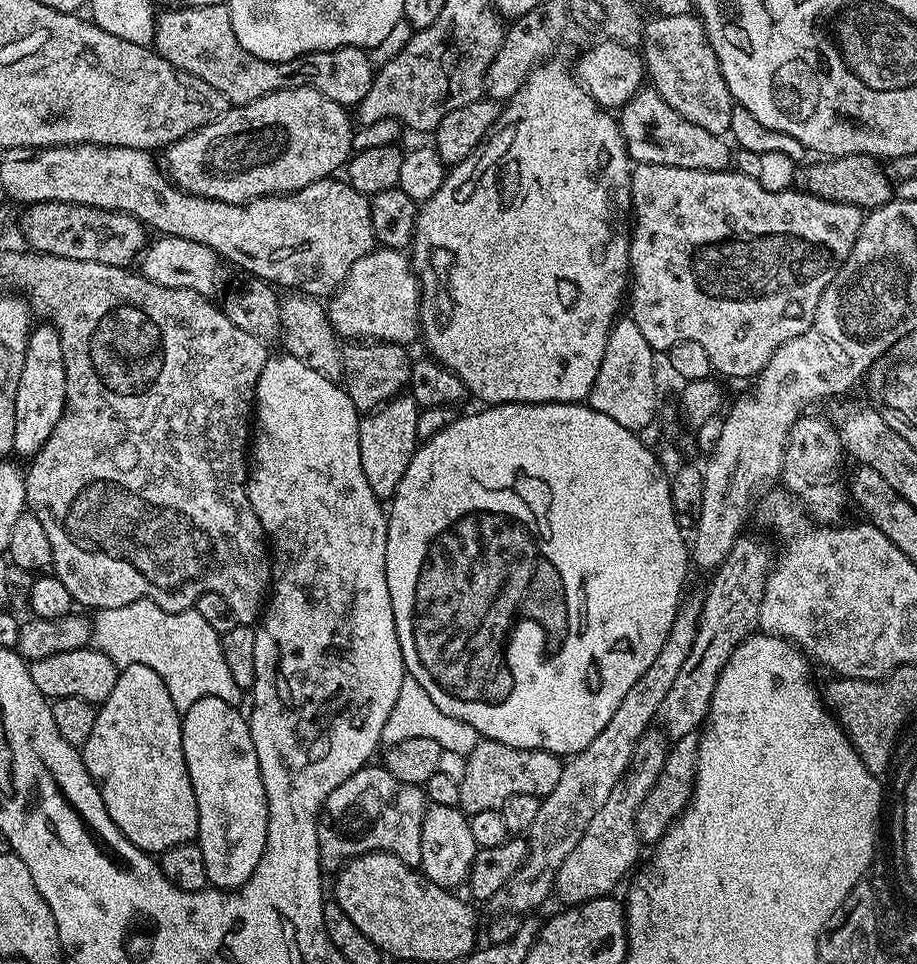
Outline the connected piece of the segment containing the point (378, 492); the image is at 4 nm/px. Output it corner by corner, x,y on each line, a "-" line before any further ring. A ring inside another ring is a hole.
401,394
388,400
375,412
367,413
360,421
358,434
358,454
362,454
362,474
366,474
366,482
370,482
370,490
382,502
391,501
398,490
398,482
402,482
402,474
406,474
406,466
410,466
410,458
418,447
418,414
414,398
410,394

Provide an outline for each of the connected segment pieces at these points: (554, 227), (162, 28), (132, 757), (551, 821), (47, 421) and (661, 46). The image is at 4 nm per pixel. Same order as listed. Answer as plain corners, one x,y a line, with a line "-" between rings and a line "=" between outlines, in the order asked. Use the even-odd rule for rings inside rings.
549,59
533,70
530,78
522,86
520,93
507,101
506,107
501,111
499,120
496,121
495,128
489,132
487,140
480,145
475,155
462,161
461,164
455,165
445,175
438,194
434,194
428,200
423,201
422,207
416,213
416,233
412,235
410,259
412,261
412,270
416,274
416,279
420,282
420,330
422,341
424,340
425,346
428,347
427,355
431,359
438,361
442,366
449,368
454,374
458,374
458,378
462,378
462,382
466,382
469,393
473,397
477,396
478,399
484,400
480,402
488,406
494,404
574,404
587,401
588,392
594,386
594,378
598,374
598,366
602,362
602,354
606,350
606,342
608,341
612,324
618,319
618,313
621,311
621,309
619,310
620,299
623,296
625,299
626,289
630,284
628,277
630,272
628,267
628,242
630,239
632,169
634,164
628,155
628,147
624,141
624,135
620,133
617,117
611,111
601,108
593,100
592,95
580,85
580,81
576,79
573,69
569,65
567,68
562,61
556,59
=
227,3
169,8
169,12
161,11
156,18
155,51
175,68
181,68
194,74
194,78
202,78
202,82
214,86
214,90
221,92
229,105
253,104
258,98
283,88
313,88
339,104
358,106
372,85
374,65
371,55
363,48
346,46
311,52
290,62
275,64
254,58
250,50
242,50
242,42
238,42
230,22
=
131,664
119,669
110,698
97,707
94,730
82,749
86,770
98,786
110,818
127,840
149,854
165,852
170,846
193,843
198,837
198,802
182,754
181,719
174,698
170,698
170,690
166,690
166,682
162,682
150,666
=
688,594
683,597
680,609
676,611
674,626
670,626
670,634
666,634
666,642
662,642
662,650
658,650
658,658
654,658
654,662
650,662
650,670
646,670
646,674
642,674
642,678
638,678
638,682
634,682
634,686
630,686
626,698
622,698
618,710
614,710
614,718
610,718
610,722
606,722
606,726
602,726
602,734
598,734
598,738
594,738
594,742
590,742
590,746
583,748
581,752
576,753
565,763
562,778
558,778
558,786
554,786
554,790
550,790
550,794
541,799
538,815
526,833
528,856
524,860
524,865
520,867
514,878
510,878
510,882
506,882
506,886
502,886
502,890
498,890
498,894
492,896
490,901
491,907
497,908
495,910
497,913
532,914
539,904
547,902
548,895
550,897
553,895
556,872
562,866
562,862
566,862
566,854
570,854
570,850
574,850
574,846
578,846
578,842
582,842
582,834
586,834
586,826
590,826
590,818
594,818
594,814
598,814
598,810
602,810
606,798
610,798
610,790
614,790
614,786
628,771
636,743
640,741
644,732
653,727
652,719
659,714
660,707
663,704
665,707
670,690
674,686
674,678
678,678
678,670
682,670
682,662
686,662
686,658
690,654
690,646
694,646
694,638
698,634
700,625
701,603
699,595
=
50,322
37,323
26,342
22,378
18,378
18,395
14,398
14,453
17,457
34,457
46,446
67,404
66,362
60,335
=
695,14
653,17
644,25
642,45
651,87
671,108
678,110
686,122
694,122
694,126
702,126
702,130
710,130
715,136
727,137
732,131
734,101
700,17

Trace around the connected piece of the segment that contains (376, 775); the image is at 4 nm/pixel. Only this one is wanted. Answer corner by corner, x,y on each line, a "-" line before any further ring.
365,766
350,774
350,778
346,778
338,790
333,790
322,806
318,822
318,846
320,862
325,869
339,869
345,862
356,856
365,856
367,852
388,852
402,862
419,865
422,858
422,822
426,809
424,789
418,784
398,782
398,778
394,778
394,774
382,766
372,767

